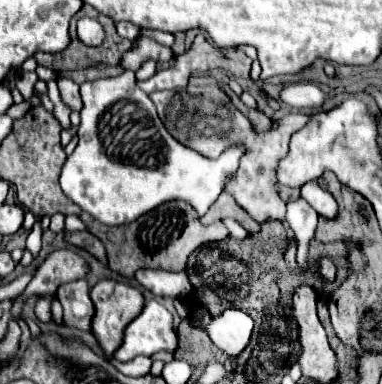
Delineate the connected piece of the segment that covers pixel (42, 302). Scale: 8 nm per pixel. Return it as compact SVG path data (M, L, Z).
M43 295L38 297L38 301L36 301L34 313L36 317L43 323L48 323L53 319L51 313L51 300L52 295Z

